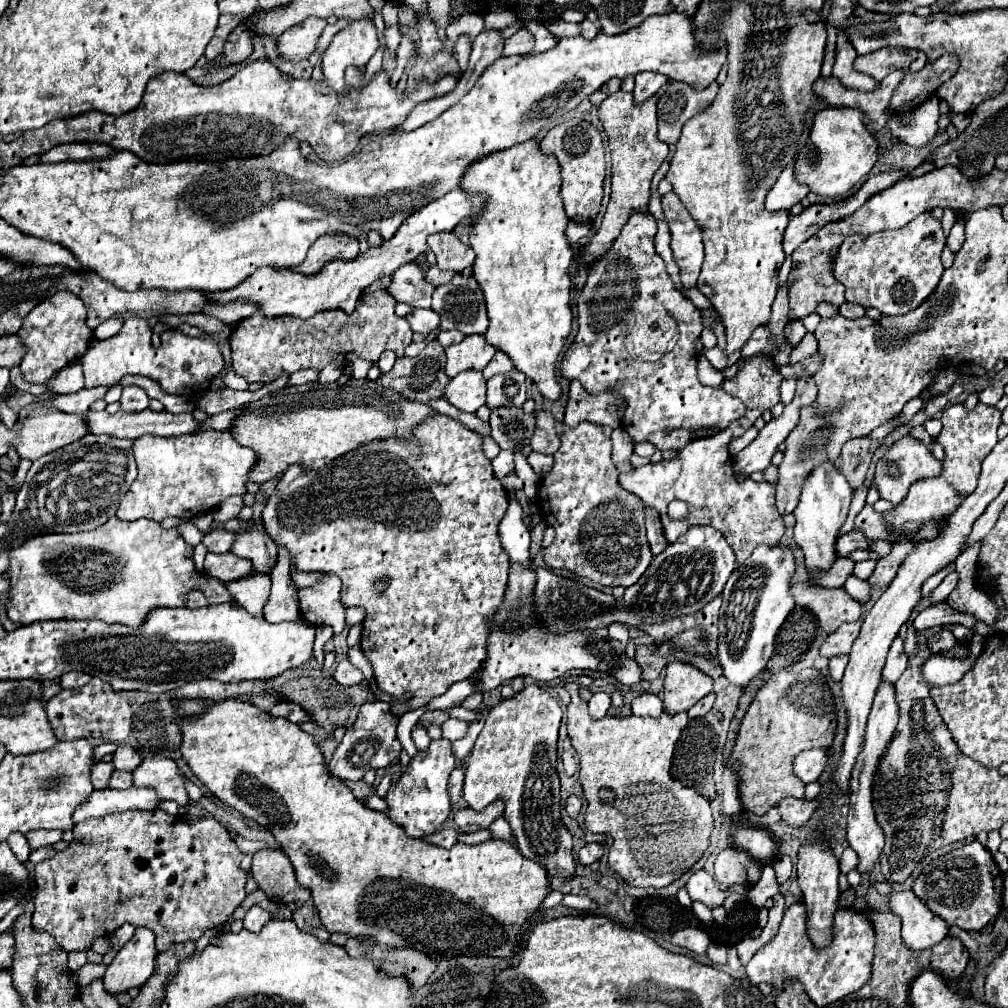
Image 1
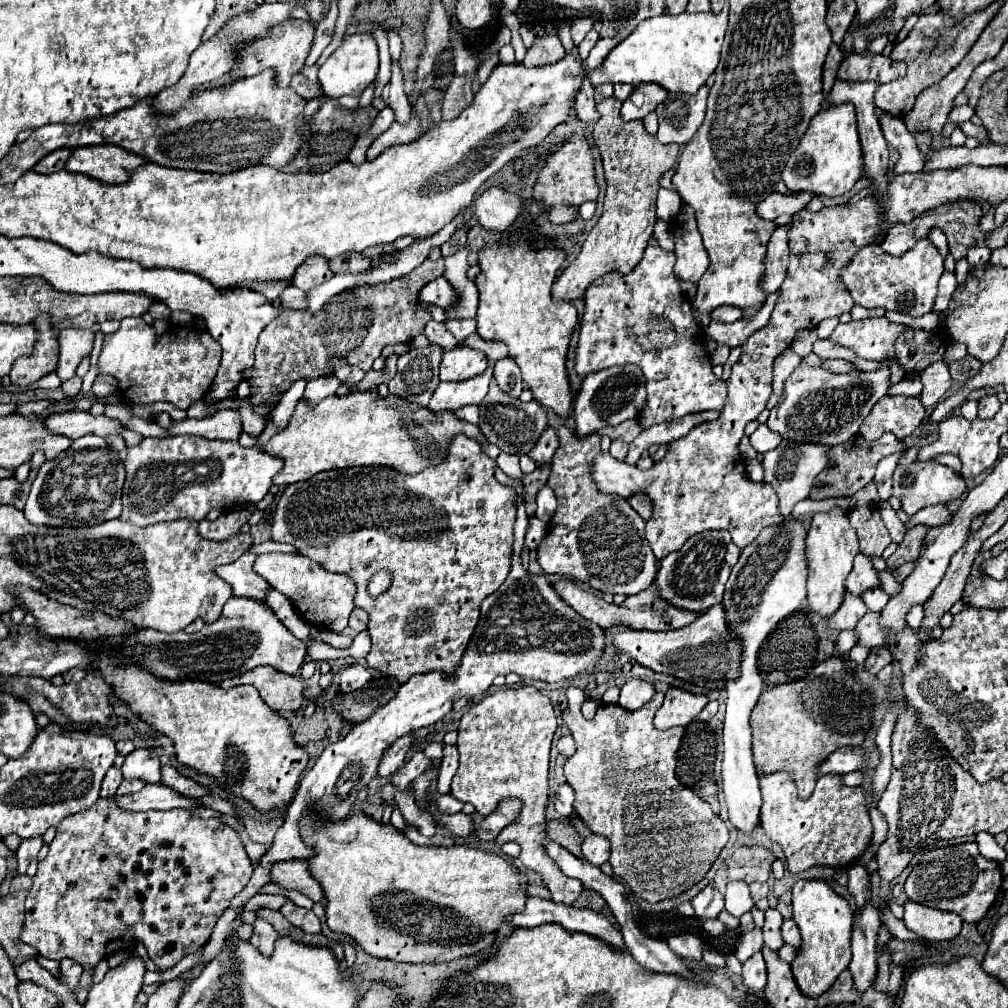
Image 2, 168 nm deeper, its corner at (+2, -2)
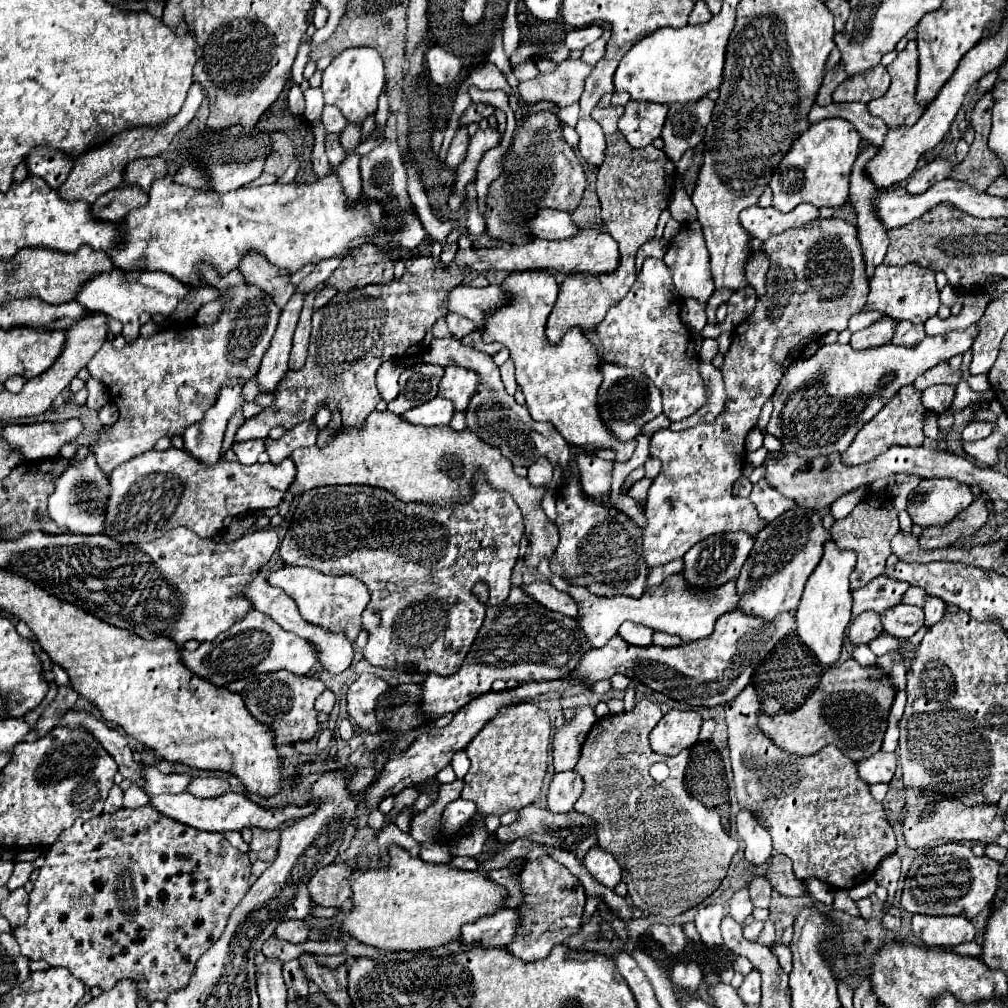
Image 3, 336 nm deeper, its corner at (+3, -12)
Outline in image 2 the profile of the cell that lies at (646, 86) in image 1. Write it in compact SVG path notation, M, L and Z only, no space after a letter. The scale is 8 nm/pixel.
M648 82L634 88L634 92L622 104L622 120L642 120L648 112L656 110L656 106L666 98L666 90L660 84Z

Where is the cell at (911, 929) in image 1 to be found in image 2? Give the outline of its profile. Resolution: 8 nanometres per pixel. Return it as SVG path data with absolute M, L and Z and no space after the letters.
M908 900L904 904L904 924L910 932L920 936L922 940L930 942L944 942L952 940L960 934L962 918L954 912L942 912L918 902Z

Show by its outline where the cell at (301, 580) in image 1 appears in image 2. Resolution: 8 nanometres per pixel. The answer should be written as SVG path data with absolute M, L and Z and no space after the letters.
M269 540L261 544L252 544L248 552L252 552L252 554L263 554L270 552L297 553L297 550L291 544Z

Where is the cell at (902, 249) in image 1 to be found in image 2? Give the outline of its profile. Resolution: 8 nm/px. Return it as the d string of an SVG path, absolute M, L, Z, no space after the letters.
M924 238L918 240L902 256L886 254L876 242L868 244L860 248L860 252L850 260L848 266L842 268L840 278L858 306L894 310L906 316L924 316L934 308L938 294L938 280L942 272L944 272L944 260L938 248Z

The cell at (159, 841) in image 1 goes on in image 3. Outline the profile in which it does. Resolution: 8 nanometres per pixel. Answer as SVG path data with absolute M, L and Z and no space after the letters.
M143 806L135 810L121 808L115 814L101 814L97 818L91 818L87 822L77 820L75 826L65 830L61 838L49 848L49 854L45 858L43 868L39 870L39 876L34 882L34 888L29 894L29 917L27 922L19 928L15 928L13 936L19 942L21 954L29 960L45 960L49 966L65 966L77 980L81 980L85 986L99 986L101 990L111 990L119 980L133 980L137 984L139 998L147 1000L149 1004L155 1000L167 1000L167 996L181 986L185 988L197 960L219 940L223 934L231 910L241 902L241 898L249 890L249 876L251 876L251 862L249 856L233 848L223 834L205 834L203 830L193 830L191 826L185 826L169 816L163 816L153 806Z

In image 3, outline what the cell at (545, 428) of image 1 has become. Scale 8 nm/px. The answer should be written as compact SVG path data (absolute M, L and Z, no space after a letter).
M539 458L533 466L529 466L529 482L533 486L549 486L553 478L553 466L549 466L547 458Z

